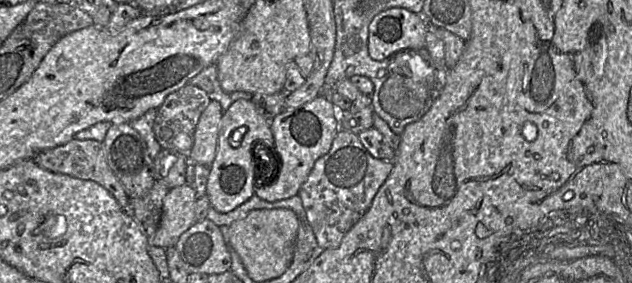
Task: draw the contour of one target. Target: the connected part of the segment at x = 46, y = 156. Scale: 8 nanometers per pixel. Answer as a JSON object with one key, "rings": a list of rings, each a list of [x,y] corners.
{"rings":[[[74,137],[65,144],[39,152],[32,160],[47,170],[98,183],[117,200],[123,209],[130,212],[131,200],[110,169],[102,142],[91,139],[81,140]]]}

